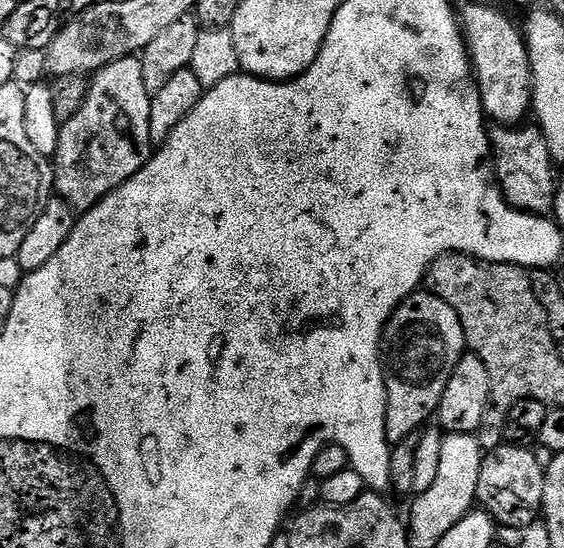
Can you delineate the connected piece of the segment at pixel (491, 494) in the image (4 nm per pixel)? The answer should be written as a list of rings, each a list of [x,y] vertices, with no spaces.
[[[503,443],[483,456],[480,467],[477,504],[494,518],[499,526],[523,531],[539,520],[544,499],[546,470],[536,463],[534,449],[522,443]]]

